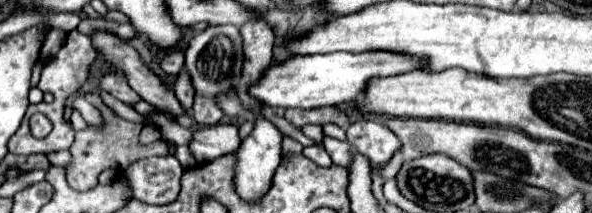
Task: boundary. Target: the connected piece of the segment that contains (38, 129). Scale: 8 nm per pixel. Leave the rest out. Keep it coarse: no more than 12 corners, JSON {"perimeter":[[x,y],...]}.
{"perimeter":[[41,113],[29,119],[33,137],[47,137],[51,133],[51,121]]}

